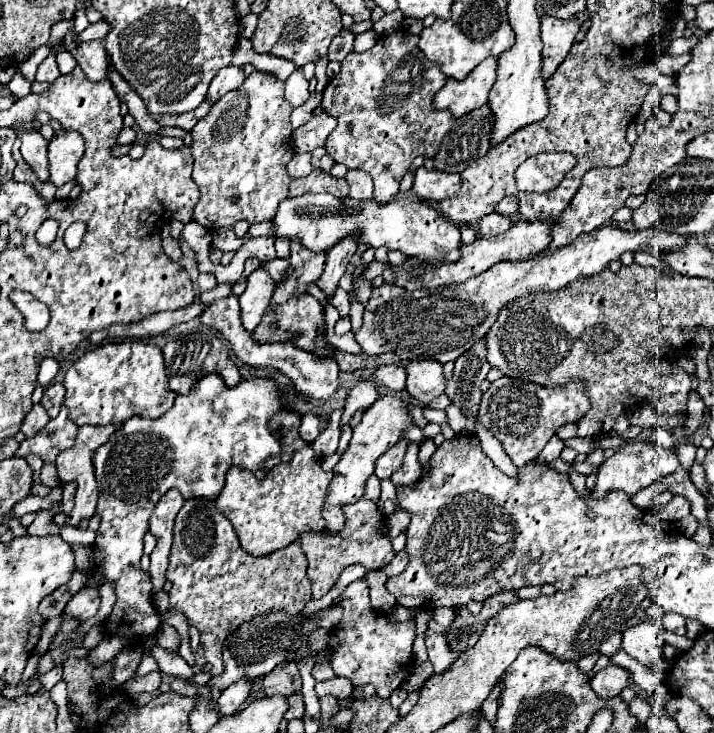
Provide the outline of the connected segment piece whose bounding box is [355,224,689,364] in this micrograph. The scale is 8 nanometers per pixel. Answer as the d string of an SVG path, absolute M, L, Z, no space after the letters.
M599 226L599 230L591 230L587 234L579 234L571 246L563 246L563 250L555 250L551 254L539 252L531 258L521 258L519 262L499 262L491 266L491 270L469 278L467 282L459 286L439 286L439 288L421 288L421 290L401 290L395 284L381 284L373 290L371 298L367 300L365 312L363 312L363 326L355 332L355 340L361 346L361 352L365 354L383 354L393 352L401 360L437 360L441 364L453 362L459 358L459 354L467 352L477 340L485 336L489 326L495 322L495 316L501 306L505 306L509 300L519 298L529 292L543 292L543 290L559 290L583 276L599 274L599 270L605 270L609 262L619 260L623 252L641 252L645 246L651 246L655 250L673 250L675 246L685 246L689 242L687 236L681 234L669 234L659 228L647 228L639 232L621 230L617 226Z

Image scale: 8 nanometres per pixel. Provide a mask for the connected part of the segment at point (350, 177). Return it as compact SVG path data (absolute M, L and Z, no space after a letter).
M349 170L345 176L347 184L349 184L349 198L353 200L365 200L365 198L373 198L373 182L371 176L367 172L361 170Z

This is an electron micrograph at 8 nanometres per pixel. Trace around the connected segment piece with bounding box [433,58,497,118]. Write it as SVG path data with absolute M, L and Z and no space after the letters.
M487 58L481 62L465 80L449 78L439 90L433 104L437 110L449 110L453 116L463 116L483 104L487 104L487 94L495 82L497 58Z

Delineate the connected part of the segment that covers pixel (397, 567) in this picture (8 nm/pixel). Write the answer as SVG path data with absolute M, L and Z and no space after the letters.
M401 550L401 552L395 554L395 558L393 558L387 566L383 566L383 572L385 572L387 576L397 576L397 574L401 574L401 570L405 570L407 562L409 562L409 560L407 560L407 552Z

